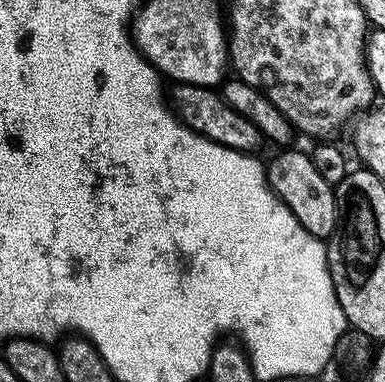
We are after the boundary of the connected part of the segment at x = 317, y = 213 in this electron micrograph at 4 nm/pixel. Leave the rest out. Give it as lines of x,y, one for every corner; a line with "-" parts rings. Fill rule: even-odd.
282,150
279,156
274,156
266,164
266,177
270,188
296,214
296,222
308,230
318,240
329,241
333,232
338,231
336,226
336,198
334,197
334,185
324,182
323,176
312,166
312,158
309,151
290,152
294,150

